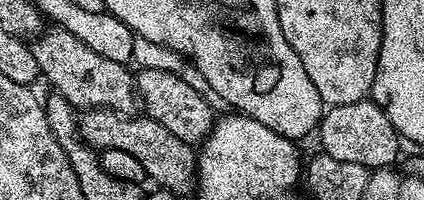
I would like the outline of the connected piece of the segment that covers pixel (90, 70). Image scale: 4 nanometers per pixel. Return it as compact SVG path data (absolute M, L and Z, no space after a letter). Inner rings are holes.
M60 29L44 30L30 44L33 57L37 57L39 74L52 83L54 90L64 95L76 109L107 107L110 111L131 113L137 107L135 75L127 72L123 63L101 57L84 41Z

